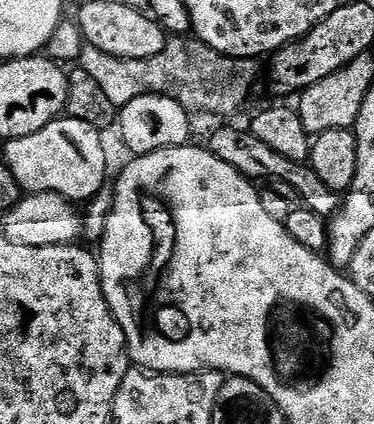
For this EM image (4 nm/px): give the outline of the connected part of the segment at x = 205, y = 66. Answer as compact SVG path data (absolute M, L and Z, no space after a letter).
M174 36L167 41L166 47L156 56L144 56L140 60L121 58L120 56L108 56L108 52L100 52L100 48L83 45L82 54L79 55L77 65L96 85L104 91L104 96L112 100L115 108L121 108L132 104L132 100L140 100L140 96L155 94L176 100L191 115L197 114L234 114L250 98L254 90L254 81L258 78L259 63L253 58L233 58L227 54L216 52L208 48L208 44L198 41L193 36Z

